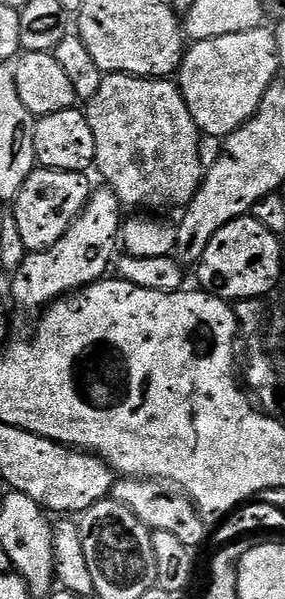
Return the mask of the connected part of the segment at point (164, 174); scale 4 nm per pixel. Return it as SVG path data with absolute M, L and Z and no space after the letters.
M105 74L102 86L95 97L88 101L86 106L89 107L84 107L83 113L86 120L91 124L91 132L95 132L96 169L98 171L101 169L101 174L105 177L104 185L115 192L115 196L121 202L122 207L138 206L139 209L145 210L141 212L151 212L147 210L173 210L176 206L181 206L180 208L188 207L193 197L201 190L201 183L207 170L201 166L200 162L200 148L203 135L197 129L195 120L191 116L191 112L181 95L180 85L176 81L163 78L136 78L130 74Z

